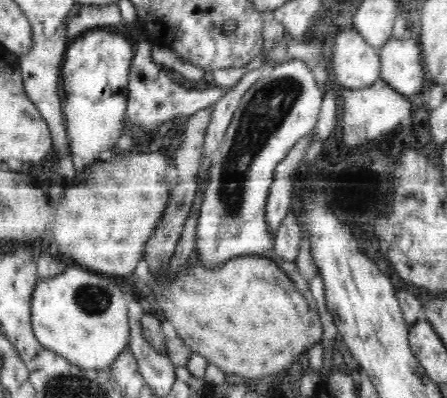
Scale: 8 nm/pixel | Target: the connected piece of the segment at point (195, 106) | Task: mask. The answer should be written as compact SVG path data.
M146 40L134 42L136 55L130 69L129 100L126 102L126 116L131 122L132 132L145 133L145 138L154 136L154 132L167 121L174 121L177 117L190 117L200 109L214 107L216 102L231 90L215 83L213 86L209 84L206 89L186 89L182 84L172 82L167 76L167 71L152 60L152 46L153 44Z

